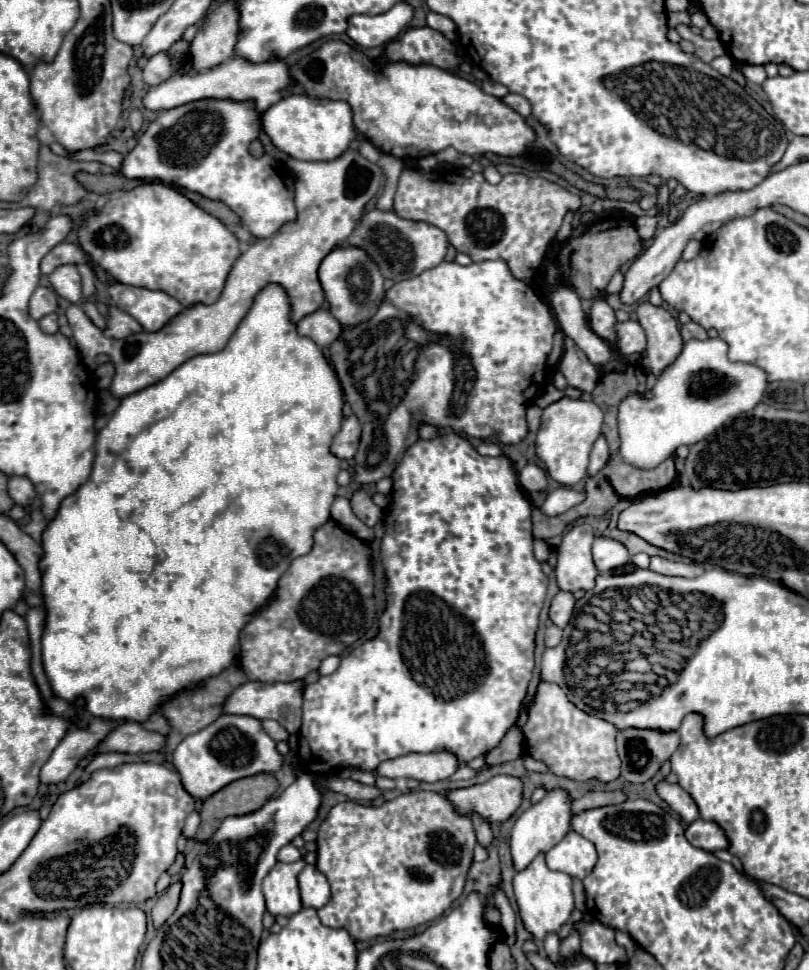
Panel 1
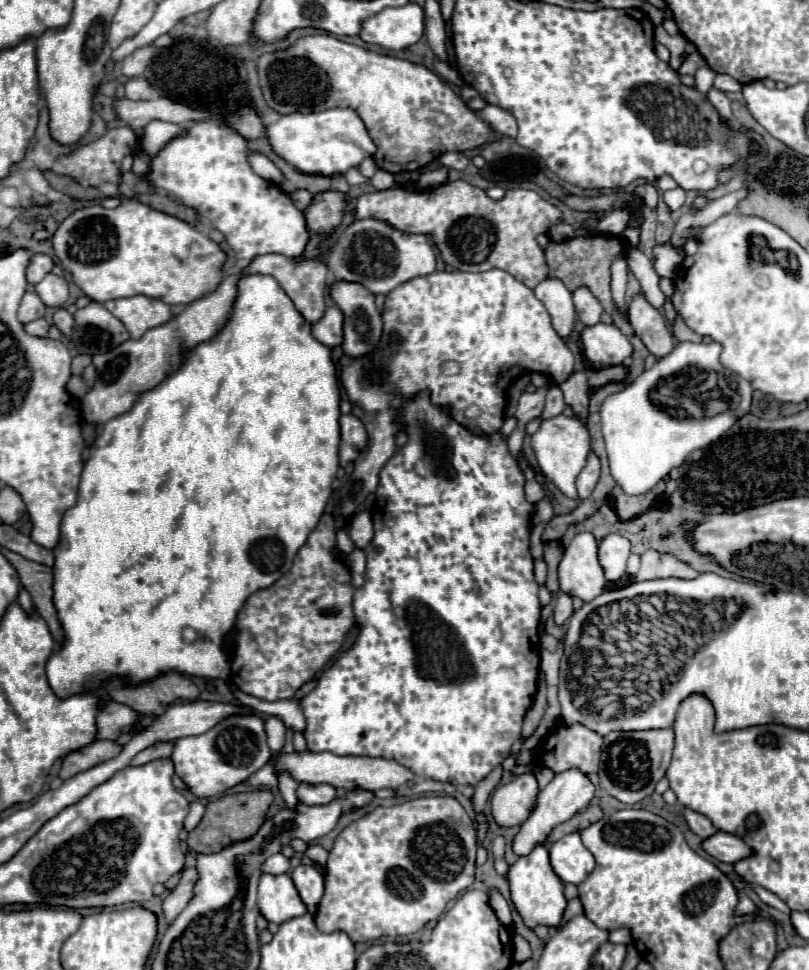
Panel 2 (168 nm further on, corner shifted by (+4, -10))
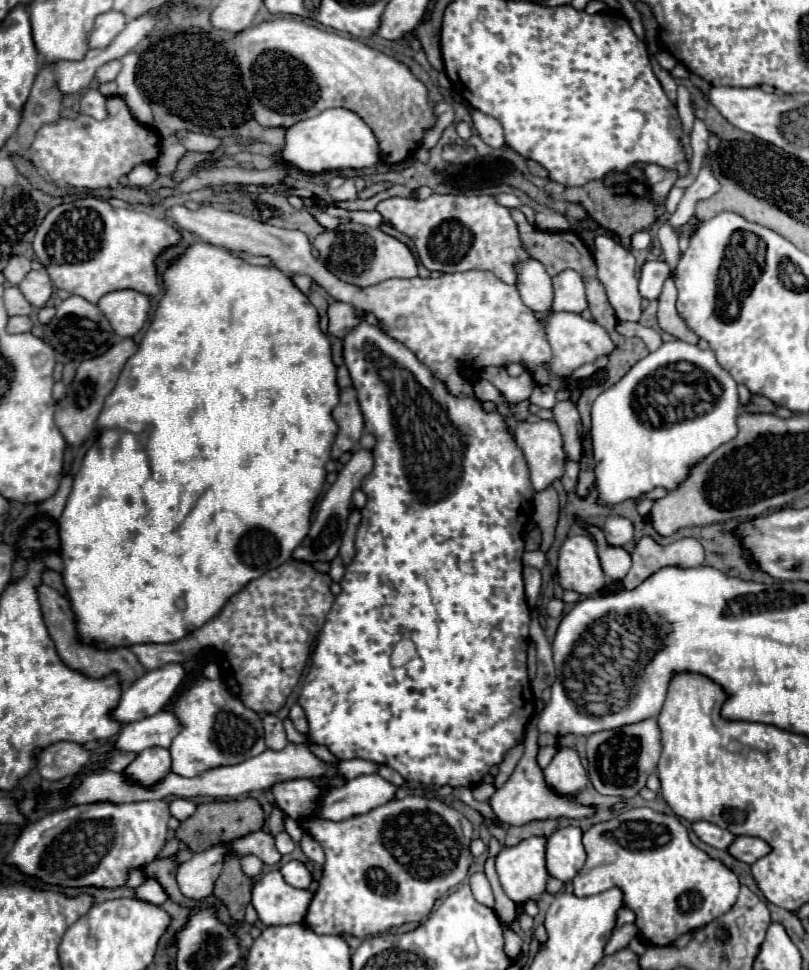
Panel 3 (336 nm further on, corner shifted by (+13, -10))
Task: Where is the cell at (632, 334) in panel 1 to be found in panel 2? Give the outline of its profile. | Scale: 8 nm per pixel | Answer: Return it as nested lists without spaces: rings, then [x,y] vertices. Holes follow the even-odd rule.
[[[614,324],[584,326],[580,332],[584,358],[592,368],[606,368],[622,364],[632,354],[632,344]]]

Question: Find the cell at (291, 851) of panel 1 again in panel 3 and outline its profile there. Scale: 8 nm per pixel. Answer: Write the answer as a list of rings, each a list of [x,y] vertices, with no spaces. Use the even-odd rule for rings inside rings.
[[[243,856],[241,858],[241,868],[243,868],[243,872],[247,874],[247,876],[259,876],[261,874],[261,870],[263,870],[263,862],[259,860],[259,858],[255,858],[255,856]]]

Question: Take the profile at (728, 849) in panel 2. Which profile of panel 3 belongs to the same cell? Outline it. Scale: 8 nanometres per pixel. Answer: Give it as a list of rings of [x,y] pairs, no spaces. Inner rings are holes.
[[[737,836],[731,846],[727,848],[727,852],[745,862],[745,864],[753,864],[755,860],[759,860],[761,856],[765,856],[769,852],[767,842],[763,842],[761,838],[753,838],[753,836]]]

